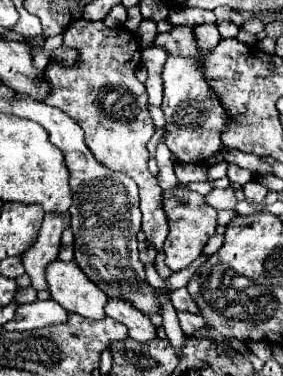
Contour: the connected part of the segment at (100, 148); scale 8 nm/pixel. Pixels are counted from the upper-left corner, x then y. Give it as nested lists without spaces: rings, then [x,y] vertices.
[[[78,19],[64,33],[64,45],[78,51],[78,61],[66,65],[60,59],[52,59],[48,63],[44,77],[50,83],[50,91],[42,103],[62,109],[84,129],[84,141],[96,161],[136,181],[140,189],[142,231],[160,253],[168,225],[162,211],[162,189],[148,171],[146,145],[154,135],[154,123],[148,111],[146,87],[136,77],[142,65],[140,41],[126,27],[106,27],[104,21]]]

